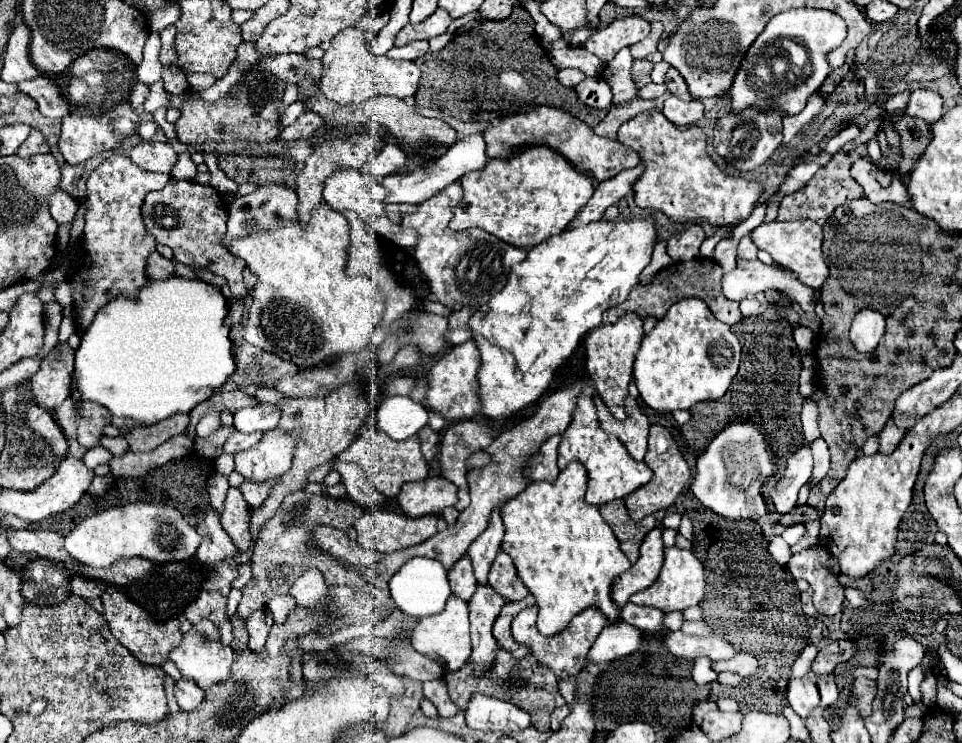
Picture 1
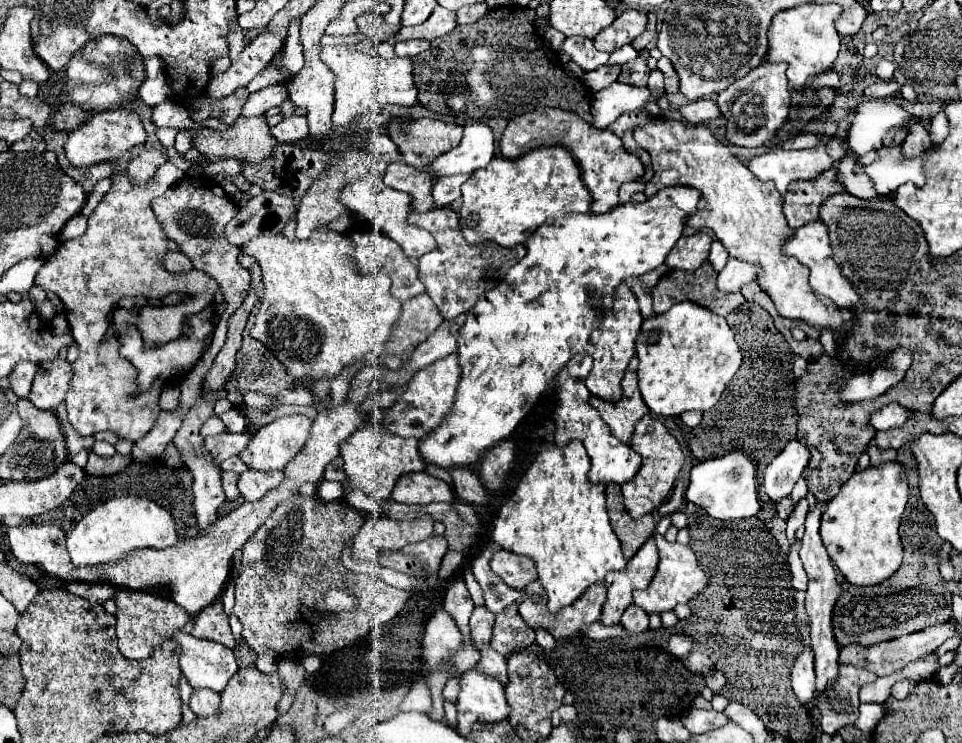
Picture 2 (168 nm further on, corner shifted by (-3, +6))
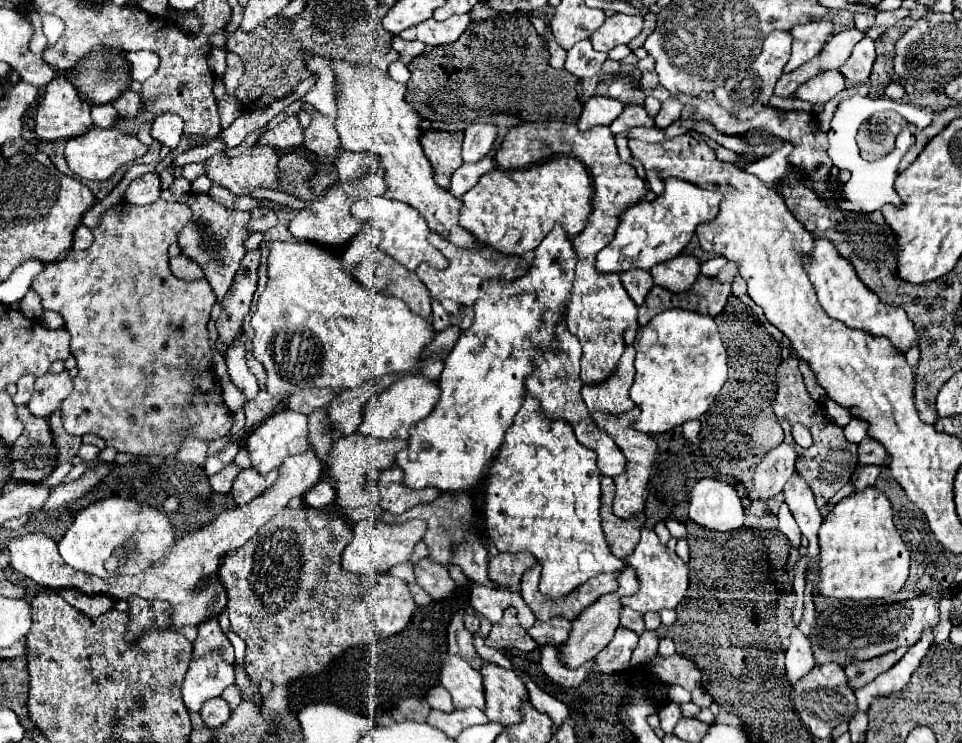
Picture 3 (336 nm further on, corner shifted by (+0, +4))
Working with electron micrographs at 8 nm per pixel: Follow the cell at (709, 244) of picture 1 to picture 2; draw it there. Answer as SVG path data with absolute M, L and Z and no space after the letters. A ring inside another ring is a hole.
M718 240L712 242L712 250L710 250L710 258L708 258L716 270L722 270L726 266L726 260L728 260L728 252L722 250L722 244Z

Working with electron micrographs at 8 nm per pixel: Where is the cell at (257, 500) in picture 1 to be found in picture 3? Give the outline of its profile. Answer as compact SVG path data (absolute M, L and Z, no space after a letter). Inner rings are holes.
M253 468L241 470L241 474L233 482L233 490L231 490L233 500L237 504L247 504L259 494L263 494L275 480L277 480L277 470L271 470L269 474L257 474L257 470Z

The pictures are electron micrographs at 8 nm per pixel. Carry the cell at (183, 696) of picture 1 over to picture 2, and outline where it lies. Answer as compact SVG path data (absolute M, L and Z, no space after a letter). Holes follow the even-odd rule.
M198 688L190 696L190 708L196 716L212 716L218 712L218 706L220 706L220 694L208 688L206 690Z

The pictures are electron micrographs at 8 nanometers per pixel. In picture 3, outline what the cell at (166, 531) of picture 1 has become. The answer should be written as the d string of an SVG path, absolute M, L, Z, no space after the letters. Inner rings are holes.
M115 496L95 502L77 514L73 526L59 542L59 554L65 560L65 564L91 576L99 578L109 578L113 574L133 576L161 562L163 556L173 548L173 544L175 534L165 512L137 504L135 500ZM111 556L115 556L117 566L113 568L113 572L107 572L105 562Z

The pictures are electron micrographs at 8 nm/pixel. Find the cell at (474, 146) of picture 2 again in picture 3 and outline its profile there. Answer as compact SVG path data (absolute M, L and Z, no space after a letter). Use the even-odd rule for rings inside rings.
M469 124L463 138L463 162L479 162L493 148L497 128L491 124Z

